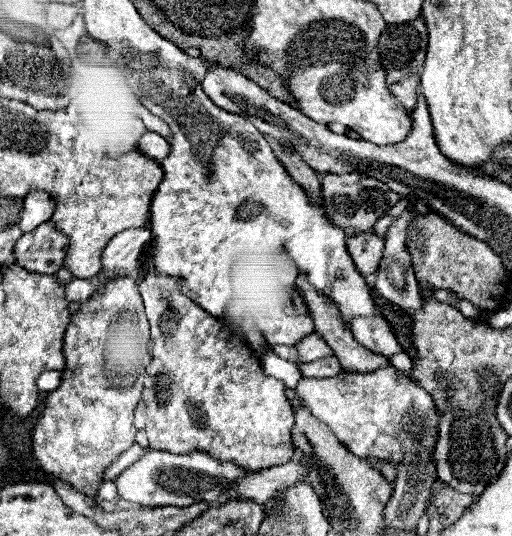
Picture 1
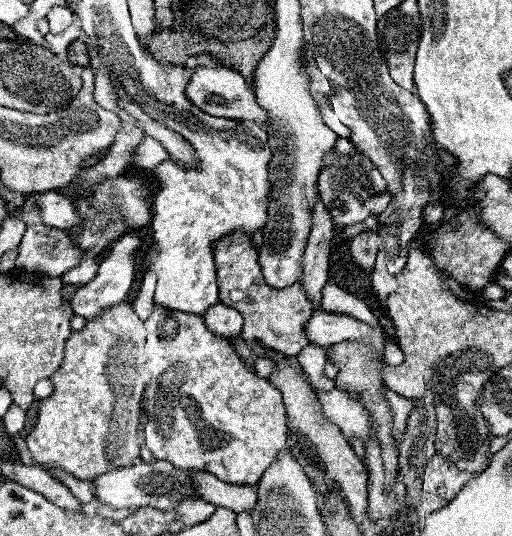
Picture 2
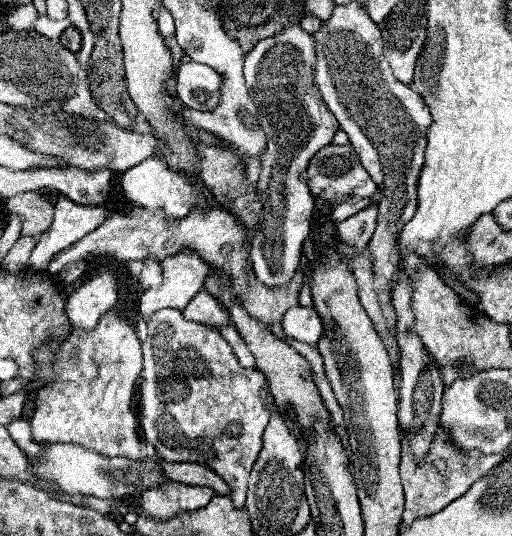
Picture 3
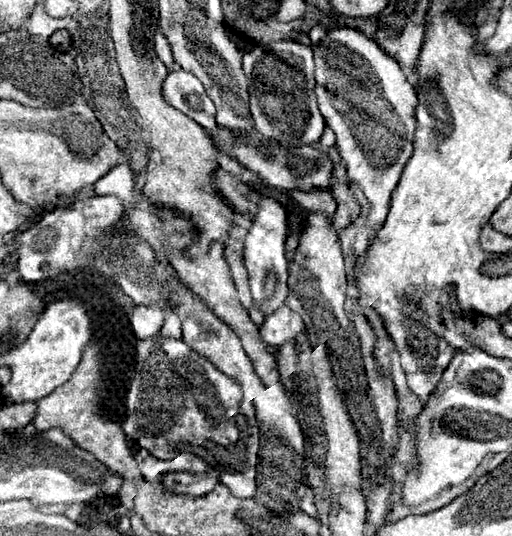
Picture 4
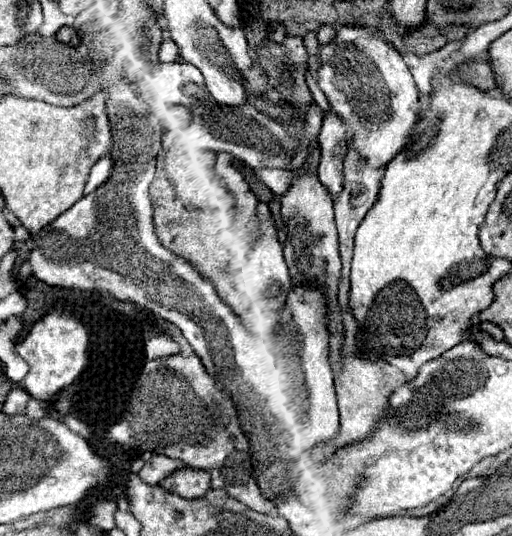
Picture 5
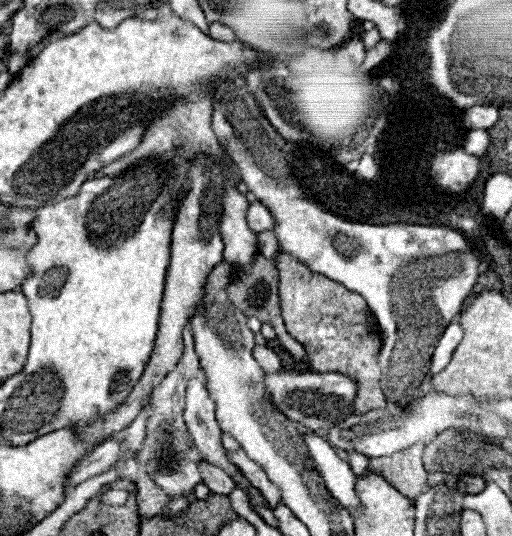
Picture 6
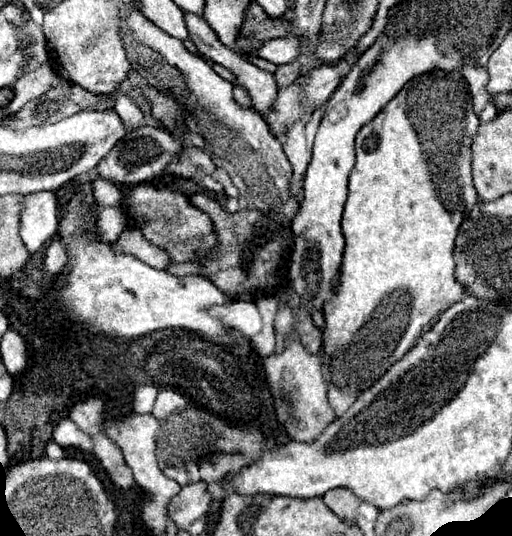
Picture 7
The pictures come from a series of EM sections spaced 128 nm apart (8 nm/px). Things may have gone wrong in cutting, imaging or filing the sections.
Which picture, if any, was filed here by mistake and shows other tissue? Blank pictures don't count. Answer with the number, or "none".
none

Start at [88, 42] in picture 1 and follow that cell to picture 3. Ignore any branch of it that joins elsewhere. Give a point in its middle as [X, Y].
[71, 39]

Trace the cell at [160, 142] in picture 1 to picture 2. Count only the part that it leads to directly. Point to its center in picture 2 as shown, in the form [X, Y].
[152, 152]

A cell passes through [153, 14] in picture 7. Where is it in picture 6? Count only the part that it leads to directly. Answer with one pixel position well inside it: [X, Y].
[295, 531]

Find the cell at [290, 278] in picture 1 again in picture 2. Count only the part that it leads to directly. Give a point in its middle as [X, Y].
[299, 140]

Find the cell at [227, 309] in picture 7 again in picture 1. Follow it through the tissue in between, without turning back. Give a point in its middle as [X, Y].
[374, 333]

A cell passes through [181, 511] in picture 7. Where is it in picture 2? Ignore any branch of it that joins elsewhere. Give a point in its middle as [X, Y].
[239, 498]

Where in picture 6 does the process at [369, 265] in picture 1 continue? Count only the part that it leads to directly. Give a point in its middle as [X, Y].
[201, 424]

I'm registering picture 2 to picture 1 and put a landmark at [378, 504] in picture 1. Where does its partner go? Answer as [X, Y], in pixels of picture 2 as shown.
[380, 512]

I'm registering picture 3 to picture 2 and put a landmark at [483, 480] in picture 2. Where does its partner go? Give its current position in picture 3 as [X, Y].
[485, 488]

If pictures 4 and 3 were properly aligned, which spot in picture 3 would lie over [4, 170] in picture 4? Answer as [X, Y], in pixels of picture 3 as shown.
[10, 165]

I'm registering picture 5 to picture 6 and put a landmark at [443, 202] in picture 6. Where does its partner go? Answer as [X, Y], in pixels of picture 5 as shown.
[66, 319]

